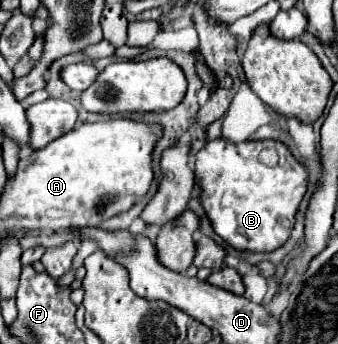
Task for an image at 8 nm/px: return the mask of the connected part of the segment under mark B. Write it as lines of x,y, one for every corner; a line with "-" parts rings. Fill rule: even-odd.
226,139
208,141
206,147
196,155
196,179
200,185
204,211
210,217
214,231
236,251
252,251
252,253
274,251
282,243
286,243
294,227
294,217
300,207
300,201
308,189
308,169
290,153
290,149
284,143
274,139
242,141
242,143
230,143
-
266,147
274,147
278,151
276,167
268,167
260,163
258,155

